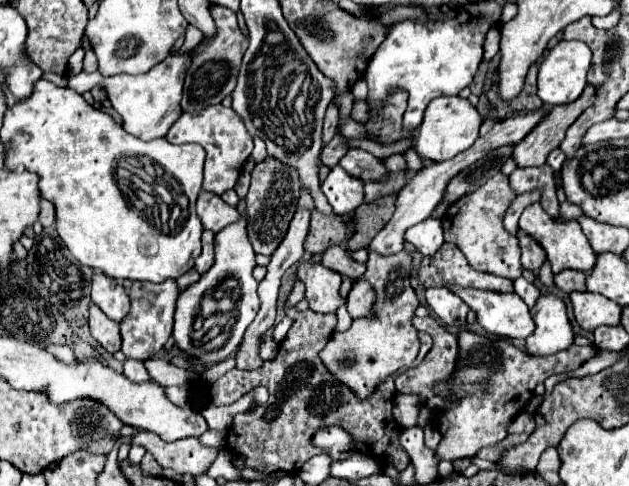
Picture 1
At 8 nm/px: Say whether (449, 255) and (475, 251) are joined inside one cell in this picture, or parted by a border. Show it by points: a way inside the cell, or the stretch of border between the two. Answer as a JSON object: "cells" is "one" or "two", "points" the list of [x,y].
{"cells":"two","points":[[445,242],[453,243],[458,247],[474,269],[484,273],[491,273],[498,277],[505,277],[513,282]]}

